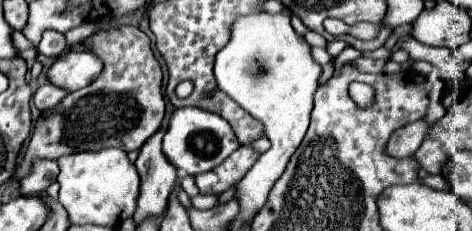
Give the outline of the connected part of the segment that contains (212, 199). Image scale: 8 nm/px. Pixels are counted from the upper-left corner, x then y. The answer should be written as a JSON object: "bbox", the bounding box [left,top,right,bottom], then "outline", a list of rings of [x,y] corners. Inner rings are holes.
{"bbox":[191,194,218,210],"outline":[[[199,194],[193,198],[191,198],[192,206],[199,210],[207,210],[214,207],[217,204],[218,195],[202,195]]]}

